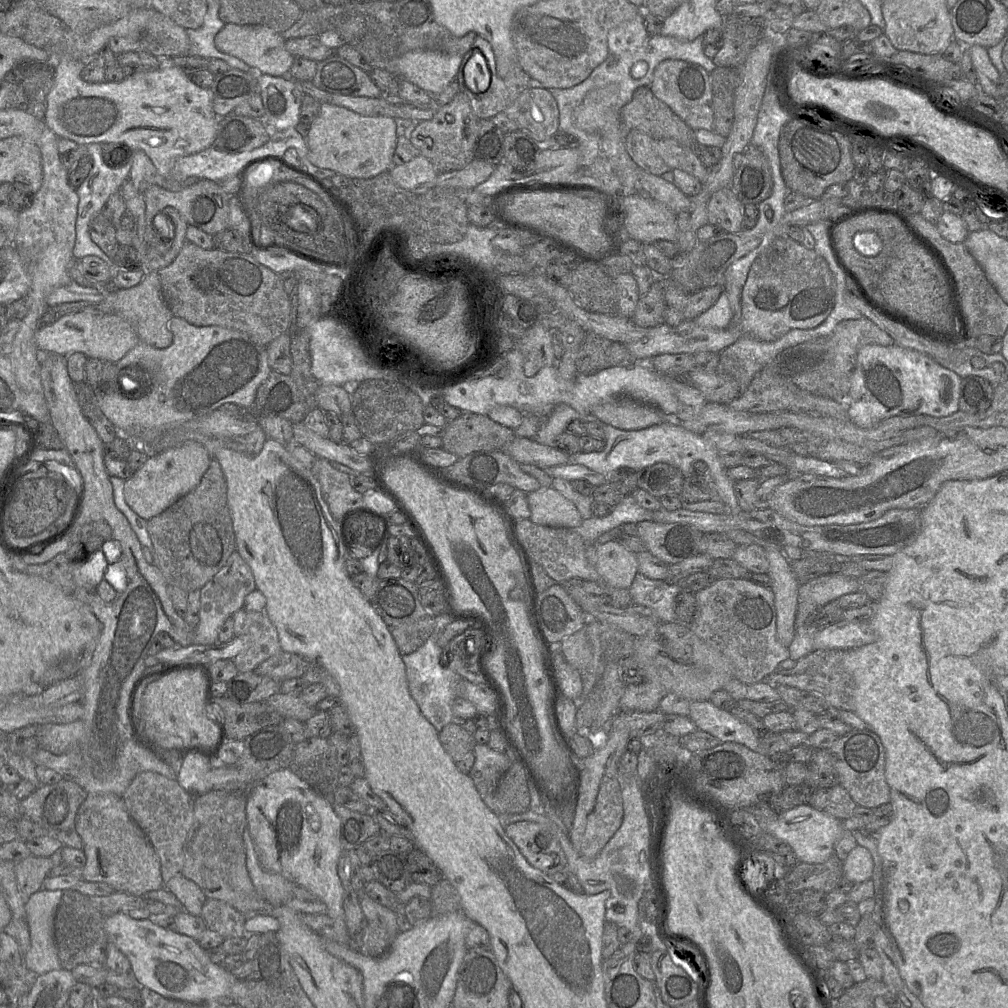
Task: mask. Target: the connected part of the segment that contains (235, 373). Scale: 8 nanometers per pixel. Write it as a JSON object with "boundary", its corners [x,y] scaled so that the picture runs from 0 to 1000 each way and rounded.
{"boundary":[[[173,313],[168,318],[168,326],[172,332],[172,339],[168,344],[158,346],[139,338],[135,343],[133,343],[129,348],[127,348],[123,352],[122,355],[120,355],[118,358],[115,359],[115,362],[120,366],[122,366],[122,364],[126,364],[130,362],[137,362],[139,364],[138,366],[136,366],[135,364],[129,366],[133,369],[132,371],[127,370],[127,369],[119,369],[117,371],[117,377],[119,380],[120,380],[120,373],[122,373],[123,377],[130,377],[131,382],[133,384],[133,388],[134,388],[132,389],[134,390],[133,393],[137,393],[138,395],[128,396],[128,395],[125,395],[119,389],[113,389],[113,390],[107,390],[106,392],[100,394],[97,399],[97,402],[100,408],[102,409],[102,411],[116,425],[119,431],[122,431],[127,436],[127,438],[129,438],[129,439],[131,440],[131,443],[134,443],[134,438],[135,439],[139,439],[138,429],[140,427],[151,426],[155,424],[176,424],[180,422],[181,420],[187,419],[190,416],[198,415],[214,407],[217,407],[223,401],[233,401],[241,405],[248,405],[252,400],[252,397],[254,394],[254,388],[256,384],[265,376],[266,372],[269,369],[268,363],[266,361],[264,343],[252,339],[243,330],[224,326],[218,323],[194,324],[192,322],[188,321],[183,316],[173,314]]]}

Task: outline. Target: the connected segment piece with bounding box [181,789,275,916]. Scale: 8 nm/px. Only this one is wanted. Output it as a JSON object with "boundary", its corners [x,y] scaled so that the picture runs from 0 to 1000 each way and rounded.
{"boundary":[[[211,783],[192,789],[192,812],[183,837],[183,859],[180,867],[194,876],[205,892],[221,894],[243,909],[269,909],[273,900],[256,889],[245,863],[241,834],[244,820],[243,786]]]}

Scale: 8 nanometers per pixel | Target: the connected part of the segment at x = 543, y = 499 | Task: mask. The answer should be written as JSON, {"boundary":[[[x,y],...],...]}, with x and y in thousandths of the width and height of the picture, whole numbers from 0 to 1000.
{"boundary":[[[539,483],[523,490],[525,515],[538,522],[570,524],[576,521],[577,513],[564,495],[549,483]]]}

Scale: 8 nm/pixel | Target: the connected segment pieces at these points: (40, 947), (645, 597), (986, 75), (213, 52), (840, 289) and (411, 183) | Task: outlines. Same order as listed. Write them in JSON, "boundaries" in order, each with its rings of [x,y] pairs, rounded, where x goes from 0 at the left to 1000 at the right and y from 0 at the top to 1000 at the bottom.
{"boundaries":[[[[41,882],[25,894],[31,938],[23,952],[26,960],[37,967],[62,960],[54,930],[54,910],[62,887],[62,883]]],[[[632,568],[623,585],[627,598],[648,605],[656,618],[672,616],[670,593],[678,585],[675,579],[647,575]]],[[[971,45],[956,47],[960,49],[962,53],[964,63],[969,73],[969,85],[972,90],[987,98],[991,98],[989,81],[992,77],[992,73],[984,63],[979,48]]],[[[217,3],[206,4],[206,10],[202,16],[200,25],[194,29],[184,29],[188,38],[188,46],[187,55],[198,56],[201,58],[215,58],[223,61],[229,67],[247,71],[254,78],[260,72],[245,64],[240,60],[217,51],[212,44],[213,35],[222,27],[223,23],[217,18]]],[[[816,218],[802,222],[799,225],[809,238],[808,249],[820,259],[822,267],[828,276],[829,293],[830,291],[838,292],[838,288],[840,287],[838,278],[842,278],[842,276],[840,269],[833,260],[826,241],[825,224],[820,224],[819,218]]],[[[416,153],[406,161],[389,165],[387,174],[398,187],[419,193],[433,185],[435,171],[430,163]]]]}

